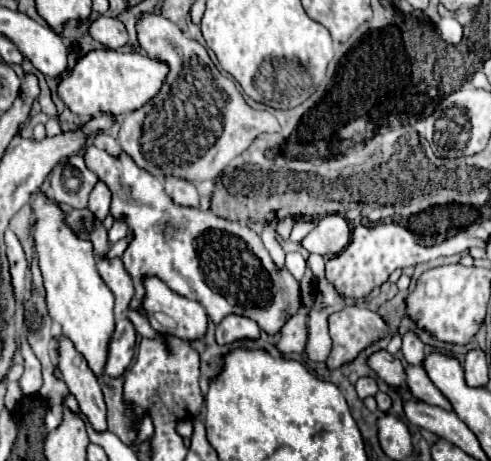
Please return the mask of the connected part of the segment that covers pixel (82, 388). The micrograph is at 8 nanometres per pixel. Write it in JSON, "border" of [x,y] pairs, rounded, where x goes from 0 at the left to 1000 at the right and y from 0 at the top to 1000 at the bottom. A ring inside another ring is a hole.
{"border":[[[114,729],[118,746],[118,798],[126,807],[126,820],[159,868],[159,881],[167,898],[175,898],[175,911],[191,924],[191,933],[208,937],[220,933],[216,915],[216,872],[208,859],[208,842],[200,833],[200,820],[191,820],[191,807],[183,794],[175,794],[175,777],[151,759],[151,746],[134,729]]]}

